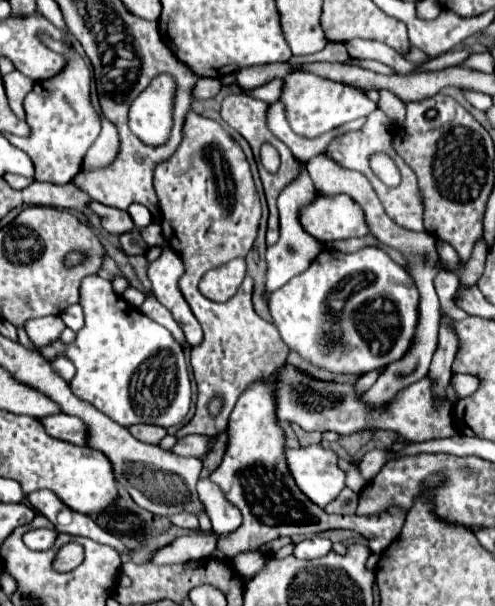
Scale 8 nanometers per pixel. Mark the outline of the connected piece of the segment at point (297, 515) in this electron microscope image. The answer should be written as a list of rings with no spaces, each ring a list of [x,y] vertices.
[[[269,374],[259,382],[253,382],[237,400],[229,426],[227,426],[227,450],[223,462],[211,480],[221,486],[227,500],[233,502],[243,514],[243,526],[251,540],[257,538],[257,546],[263,546],[279,536],[303,536],[319,534],[331,528],[345,528],[359,532],[369,540],[369,548],[381,554],[401,532],[405,514],[399,508],[391,508],[387,514],[377,516],[335,516],[315,506],[291,478],[285,458],[285,430],[275,416],[275,376]]]

